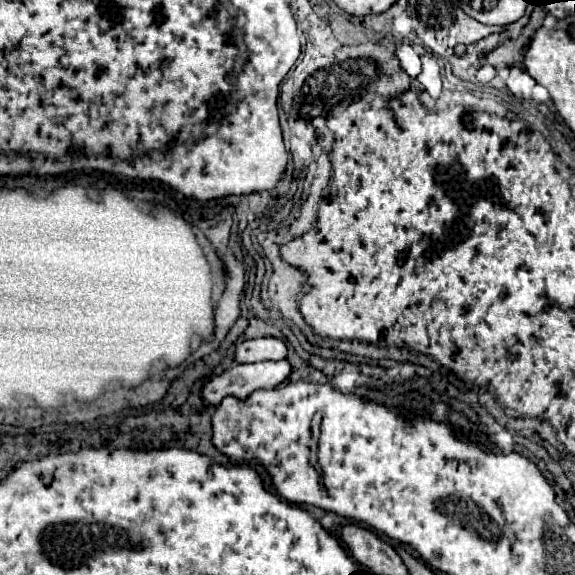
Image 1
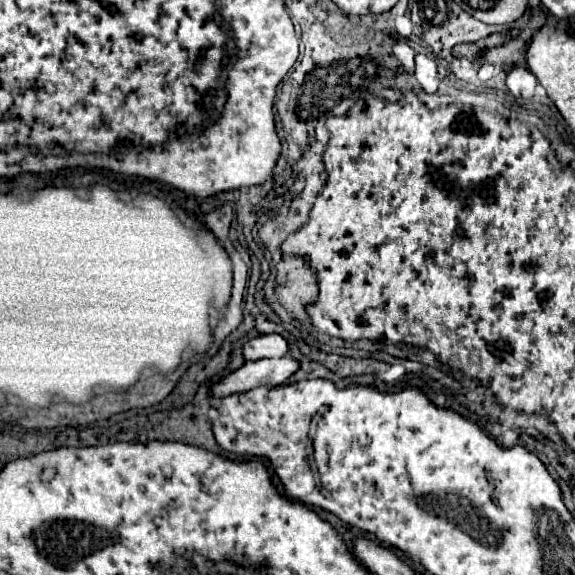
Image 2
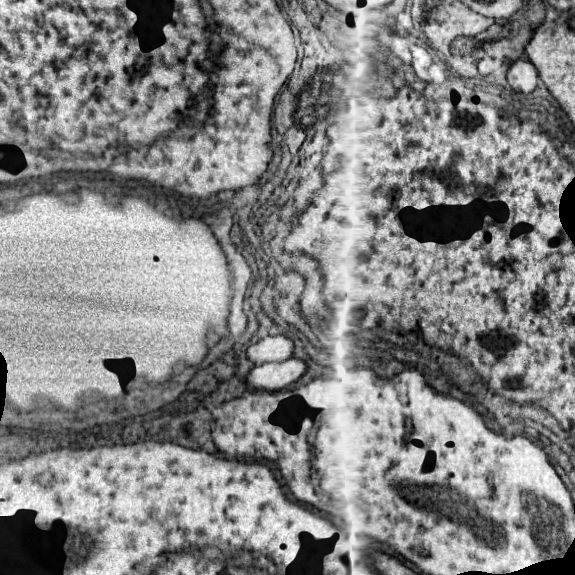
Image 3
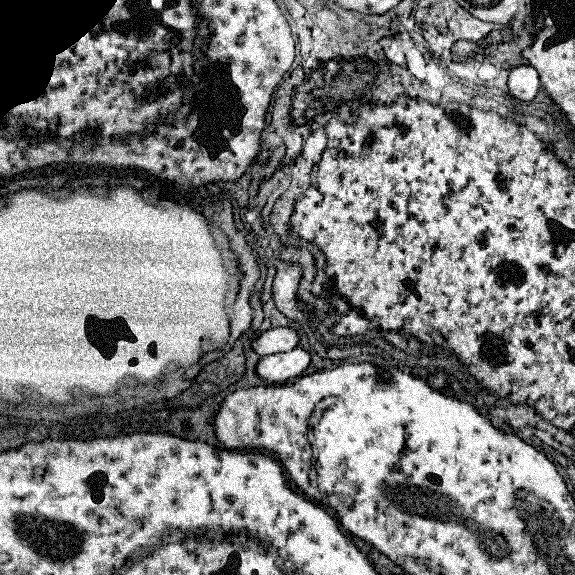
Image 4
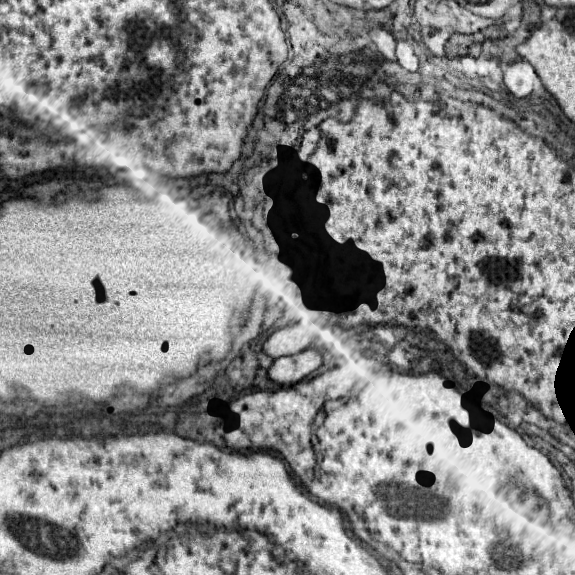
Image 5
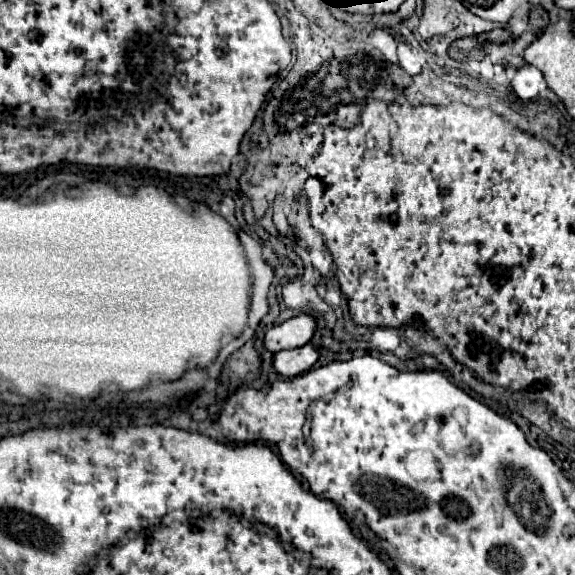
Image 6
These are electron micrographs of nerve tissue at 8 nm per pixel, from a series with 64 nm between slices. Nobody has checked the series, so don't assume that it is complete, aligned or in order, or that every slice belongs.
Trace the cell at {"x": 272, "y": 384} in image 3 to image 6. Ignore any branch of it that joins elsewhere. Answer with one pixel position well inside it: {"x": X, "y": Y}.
{"x": 290, "y": 364}

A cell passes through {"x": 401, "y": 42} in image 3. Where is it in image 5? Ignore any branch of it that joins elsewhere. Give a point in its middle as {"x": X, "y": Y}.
{"x": 386, "y": 43}

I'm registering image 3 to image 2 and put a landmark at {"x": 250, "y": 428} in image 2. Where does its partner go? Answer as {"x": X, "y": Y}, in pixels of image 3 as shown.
{"x": 250, "y": 434}

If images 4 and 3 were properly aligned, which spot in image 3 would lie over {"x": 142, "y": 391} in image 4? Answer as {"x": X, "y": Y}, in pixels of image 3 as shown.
{"x": 142, "y": 397}

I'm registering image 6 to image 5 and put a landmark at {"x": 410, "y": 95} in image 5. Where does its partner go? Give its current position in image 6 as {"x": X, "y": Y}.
{"x": 415, "y": 99}

